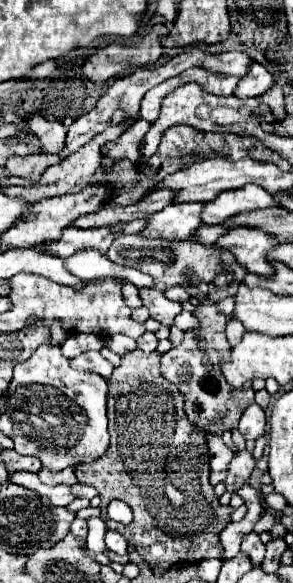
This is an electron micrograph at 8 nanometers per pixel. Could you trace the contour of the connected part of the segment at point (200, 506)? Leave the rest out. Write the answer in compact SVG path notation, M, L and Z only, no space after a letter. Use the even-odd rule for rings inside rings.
M141 349L127 351L121 355L121 365L113 369L113 375L109 377L109 393L107 393L107 417L109 417L109 447L107 451L93 463L77 465L75 475L77 481L85 485L93 485L99 491L101 497L101 517L107 523L109 529L119 531L129 545L137 547L137 551L143 555L145 561L171 567L175 563L197 563L207 557L221 559L221 541L219 533L225 529L225 525L231 521L233 507L223 507L219 503L219 497L213 491L213 485L209 483L209 449L207 439L209 433L201 433L201 429L193 429L193 423L185 417L183 409L183 397L179 389L165 381L161 377L161 353L151 351L145 353ZM179 475L185 475L185 491L181 491L181 479ZM111 499L127 501L133 509L133 521L129 525L115 523L107 517L107 503ZM157 501L165 501L165 511L157 513L153 511L153 505Z

